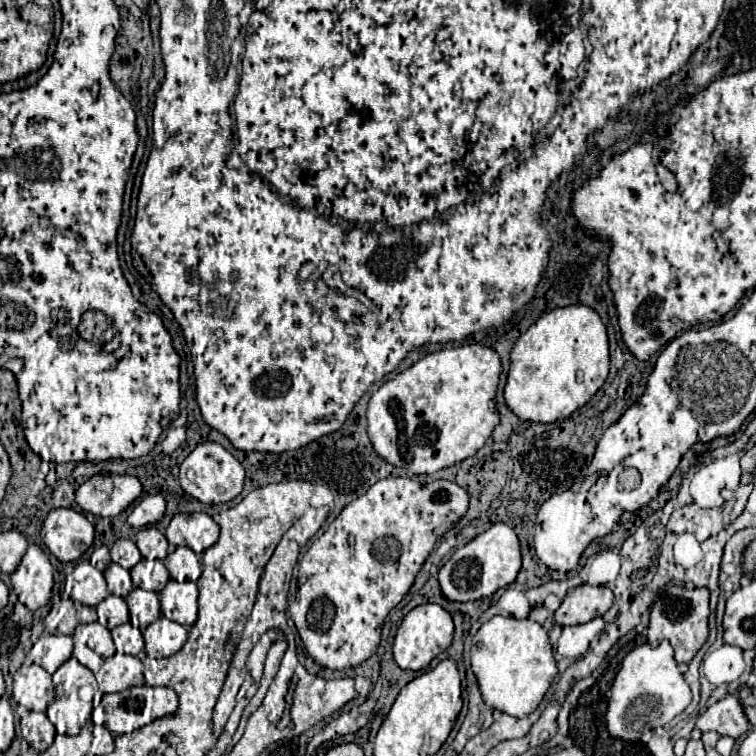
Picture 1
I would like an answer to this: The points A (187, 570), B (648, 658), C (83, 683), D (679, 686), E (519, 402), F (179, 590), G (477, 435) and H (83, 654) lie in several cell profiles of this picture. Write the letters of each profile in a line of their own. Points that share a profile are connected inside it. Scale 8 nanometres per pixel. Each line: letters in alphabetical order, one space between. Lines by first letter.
A
B D
C
E
F
G
H

